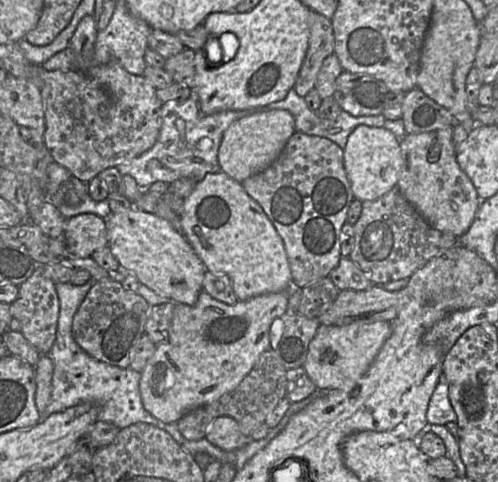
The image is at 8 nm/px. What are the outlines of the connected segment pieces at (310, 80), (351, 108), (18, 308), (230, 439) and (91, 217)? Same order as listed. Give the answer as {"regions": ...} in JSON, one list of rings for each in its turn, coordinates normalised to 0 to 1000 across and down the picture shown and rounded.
{"regions":[[[[624,21],[620,58],[618,104],[590,178],[596,195],[606,201],[633,183],[649,127],[671,110],[671,64],[665,41]]],[[[689,147],[669,195],[687,228],[709,241],[767,237],[781,185],[771,170],[727,151]]],[[[76,548],[64,571],[38,593],[38,610],[20,633],[26,660],[42,670],[42,691],[82,734],[96,734],[112,703],[120,627],[112,589],[90,573],[90,548]]],[[[462,863],[434,865],[412,905],[418,917],[448,936],[486,929],[502,913],[482,892],[480,880]]],[[[167,442],[133,459],[129,500],[137,519],[163,533],[185,527],[217,510],[211,454],[187,442]]]]}

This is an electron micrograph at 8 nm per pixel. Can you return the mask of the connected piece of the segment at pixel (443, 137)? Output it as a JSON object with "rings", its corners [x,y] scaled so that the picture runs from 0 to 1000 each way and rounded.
{"rings":[[[910,259],[867,274],[815,278],[803,288],[807,344],[797,388],[873,475],[916,492],[948,465],[966,413],[938,361],[916,330]]]}

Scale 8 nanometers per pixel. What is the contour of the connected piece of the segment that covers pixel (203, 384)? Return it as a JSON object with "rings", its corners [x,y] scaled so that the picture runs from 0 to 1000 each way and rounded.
{"rings":[[[410,600],[402,606],[398,622],[392,633],[380,635],[365,629],[351,629],[347,647],[347,662],[339,685],[337,701],[331,710],[315,716],[315,722],[305,741],[295,749],[281,784],[281,817],[283,832],[291,851],[301,857],[307,865],[325,873],[331,880],[355,878],[369,861],[382,853],[400,844],[420,840],[444,822],[468,811],[492,780],[506,768],[512,753],[518,749],[522,737],[538,726],[544,718],[544,695],[542,687],[546,672],[554,662],[562,662],[578,639],[580,606],[568,604],[558,608],[530,610],[508,616],[494,624],[476,624],[466,633],[458,633],[444,624],[430,620]]]}

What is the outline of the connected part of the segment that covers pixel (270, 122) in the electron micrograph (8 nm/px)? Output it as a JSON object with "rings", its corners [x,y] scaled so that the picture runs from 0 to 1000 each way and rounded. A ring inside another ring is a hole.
{"rings":[[[570,226],[516,230],[470,251],[450,272],[440,303],[438,338],[444,353],[486,380],[552,336],[592,272],[590,241]]]}

